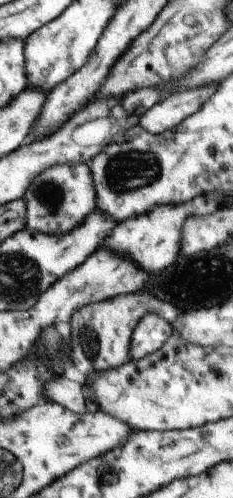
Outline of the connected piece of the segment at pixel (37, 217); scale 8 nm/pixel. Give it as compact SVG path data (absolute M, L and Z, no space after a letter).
M89 163L54 164L35 177L26 188L26 228L44 234L61 235L74 230L96 206L96 188Z

